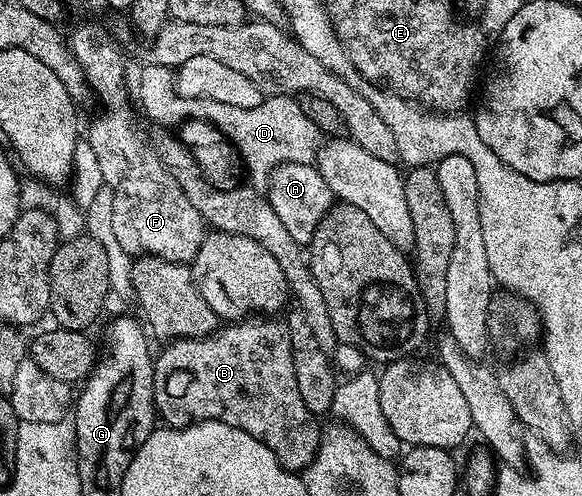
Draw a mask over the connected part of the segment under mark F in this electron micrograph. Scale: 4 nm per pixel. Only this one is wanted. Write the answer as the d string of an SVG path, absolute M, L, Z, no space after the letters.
M103 27L99 32L93 32L93 36L71 36L71 47L73 57L79 62L79 66L85 75L85 83L90 89L106 104L109 109L102 116L97 116L93 120L93 125L89 128L87 143L94 151L95 158L98 159L99 167L103 178L114 192L114 206L112 207L112 225L115 228L115 235L119 238L119 243L123 249L129 252L130 256L136 258L142 254L158 256L171 262L189 264L199 254L199 246L203 242L207 225L205 220L187 202L187 194L179 190L179 182L171 178L171 174L163 166L163 162L157 157L157 149L152 143L149 144L141 137L141 132L137 129L137 124L133 121L133 112L125 103L131 100L131 92L125 89L125 76L121 71L125 68L125 60L121 57L121 52L109 41L110 33Z

